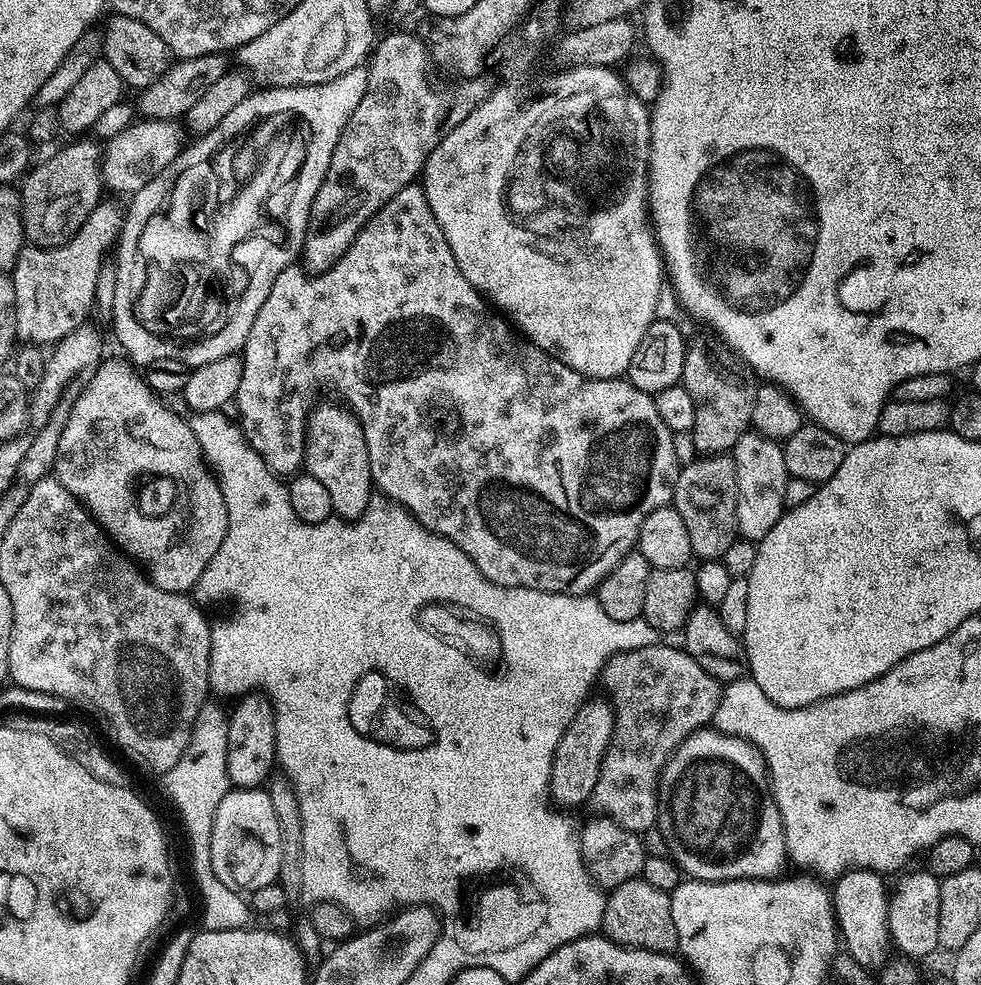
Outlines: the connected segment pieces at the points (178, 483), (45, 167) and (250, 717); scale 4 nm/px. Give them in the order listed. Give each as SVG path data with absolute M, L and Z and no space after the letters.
M105 359L98 366L94 378L90 378L90 382L82 390L82 394L78 394L78 398L70 410L70 416L66 418L62 438L58 438L54 479L62 486L66 486L66 490L70 490L70 494L74 494L77 500L88 509L93 520L108 533L116 547L125 556L143 565L148 579L154 582L154 586L158 586L162 590L188 594L195 589L198 578L202 574L202 570L206 570L210 558L214 558L214 554L218 554L218 546L222 546L222 538L226 538L226 526L228 525L226 502L222 498L222 490L218 486L216 477L212 475L208 462L204 459L202 450L198 446L198 438L194 434L194 430L190 430L187 419L183 415L180 417L174 409L167 408L164 405L167 403L153 392L152 387L144 381L143 375L131 363L129 364L124 360Z
M80 142L60 148L49 160L33 167L23 177L24 189L19 189L18 209L24 222L24 235L29 245L38 248L57 248L74 234L90 218L93 210L102 202L102 177L100 162L102 148L99 143Z
M249 694L235 701L236 709L228 712L228 729L226 730L226 774L232 788L264 788L273 775L276 763L276 731L274 730L271 704L265 697Z

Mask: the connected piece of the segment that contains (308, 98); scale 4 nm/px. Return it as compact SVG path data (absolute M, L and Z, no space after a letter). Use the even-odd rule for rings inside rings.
M359 67L325 84L298 84L295 88L285 88L280 91L252 90L249 91L246 98L242 98L242 102L238 102L238 106L234 106L234 110L230 110L230 114L226 114L226 118L222 118L222 122L218 122L218 126L214 126L214 130L210 130L210 134L193 139L191 141L193 144L189 148L188 145L181 147L174 162L170 162L170 166L166 166L166 170L162 170L162 174L150 178L150 182L146 182L146 186L142 186L142 190L131 193L129 200L132 201L129 202L128 208L126 207L124 212L124 226L120 229L118 243L114 248L114 259L118 270L118 286L116 287L114 306L126 306L126 293L130 282L128 272L132 272L132 251L136 248L136 236L140 236L144 220L148 220L148 212L157 209L157 205L161 204L161 199L168 192L177 173L205 160L205 156L217 148L218 143L226 139L226 134L231 134L238 126L249 124L257 114L265 113L266 110L276 110L277 104L282 105L283 108L296 106L306 112L306 115L311 119L312 129L315 129L315 141L312 143L308 162L304 165L297 187L298 205L311 205L312 199L318 194L316 180L320 180L320 172L330 170L330 158L334 154L334 146L338 146L338 138L342 134L350 114L354 114L358 102L362 102L362 94L367 85L368 73L363 67Z

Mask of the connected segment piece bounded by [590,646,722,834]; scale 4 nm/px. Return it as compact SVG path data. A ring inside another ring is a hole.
M646 646L642 650L626 650L614 654L604 664L598 676L604 683L603 695L613 712L611 740L601 758L600 773L590 799L596 816L608 816L618 826L637 834L656 827L656 786L660 783L660 770L673 750L692 732L712 724L714 710L718 710L721 681L716 680L683 648Z

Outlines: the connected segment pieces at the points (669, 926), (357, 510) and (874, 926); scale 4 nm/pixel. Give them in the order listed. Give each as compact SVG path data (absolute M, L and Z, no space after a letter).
M642 878L622 882L622 886L611 889L604 901L603 935L607 936L623 948L637 948L638 950L650 950L658 954L673 955L679 949L678 930L674 926L674 914L670 914L670 895L662 890L650 886Z
M320 404L311 409L308 414L307 427L304 430L304 463L303 471L307 475L318 478L322 486L330 493L333 513L342 520L356 520L368 509L369 500L374 496L372 471L368 465L366 438L359 420L347 407L339 408L336 404Z
M855 868L836 878L832 888L833 915L847 953L864 967L879 965L889 947L888 935L888 888L879 873Z

